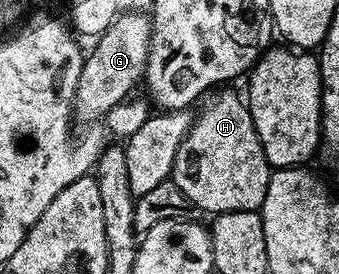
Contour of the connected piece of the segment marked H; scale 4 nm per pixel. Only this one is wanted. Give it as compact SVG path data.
M228 90L217 91L217 96L200 113L195 113L188 137L184 139L182 146L178 146L170 179L201 213L254 212L264 205L266 186L273 169L262 150L262 142L258 138L258 130L252 121L245 97L241 93L239 96L236 92L224 91Z

